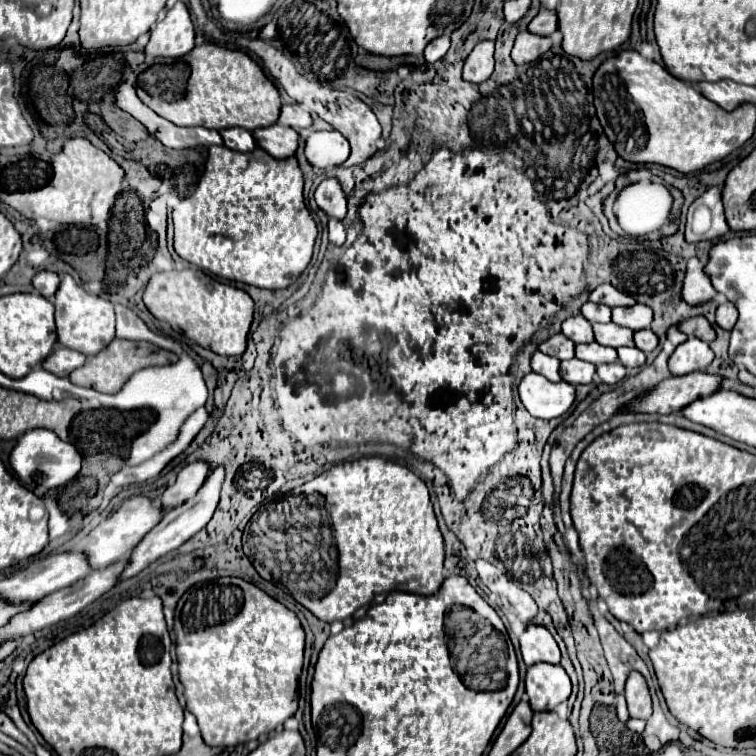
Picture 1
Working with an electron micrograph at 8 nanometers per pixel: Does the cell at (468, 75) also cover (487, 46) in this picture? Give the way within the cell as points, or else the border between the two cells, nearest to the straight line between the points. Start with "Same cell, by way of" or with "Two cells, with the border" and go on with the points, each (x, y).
Same cell, by way of (467, 70)

